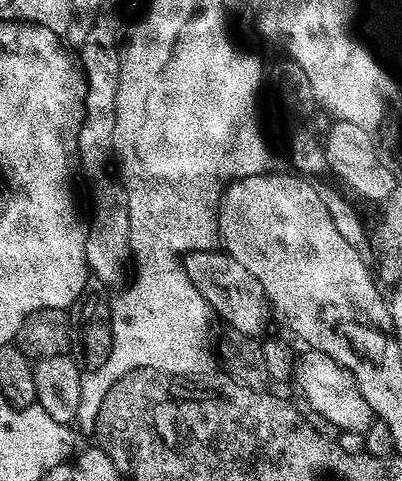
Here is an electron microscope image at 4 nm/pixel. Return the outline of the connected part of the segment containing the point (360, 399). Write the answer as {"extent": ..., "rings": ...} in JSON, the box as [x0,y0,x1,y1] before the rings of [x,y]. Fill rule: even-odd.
{"extent":[293,348,373,436],"rings":[[[310,348],[302,352],[294,362],[293,382],[299,388],[298,393],[307,399],[312,408],[319,412],[321,416],[325,416],[325,419],[329,420],[330,424],[335,424],[340,432],[347,432],[348,430],[349,433],[355,434],[355,436],[362,436],[369,428],[373,415],[365,396],[361,396],[361,392],[357,388],[355,378],[344,366],[337,364],[323,352],[317,352]]]}

